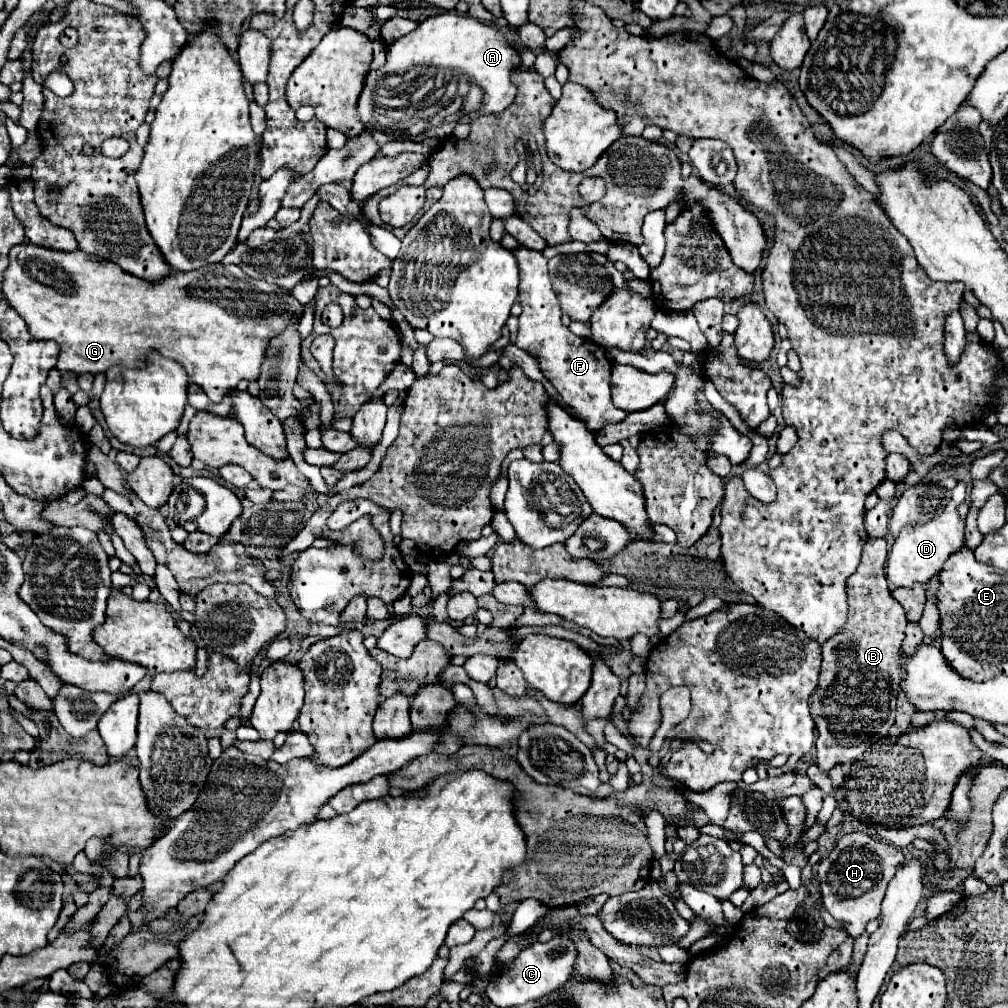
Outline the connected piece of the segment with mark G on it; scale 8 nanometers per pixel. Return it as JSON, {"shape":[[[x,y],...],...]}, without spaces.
{"shape":[[[18,244],[10,250],[8,254],[10,258],[10,264],[8,268],[4,270],[4,282],[2,282],[2,296],[4,300],[22,316],[22,320],[26,322],[30,334],[36,338],[36,340],[54,340],[58,346],[60,346],[60,354],[58,354],[58,370],[60,372],[74,372],[74,374],[84,374],[84,372],[90,372],[90,374],[98,374],[98,372],[106,372],[108,368],[112,366],[126,366],[126,368],[134,368],[134,366],[140,366],[144,356],[148,354],[148,350],[158,350],[162,356],[166,358],[172,358],[176,362],[180,362],[184,366],[184,370],[188,372],[190,380],[194,384],[198,384],[212,402],[220,402],[224,394],[228,394],[232,388],[238,386],[240,380],[256,380],[258,374],[260,374],[260,364],[262,364],[262,358],[264,358],[264,352],[266,352],[266,346],[268,342],[282,332],[282,328],[288,324],[288,320],[292,320],[294,316],[302,316],[304,312],[304,306],[298,304],[298,300],[290,294],[290,292],[284,292],[280,290],[278,286],[272,286],[268,284],[266,280],[256,280],[256,278],[250,278],[242,272],[240,266],[236,264],[210,264],[210,266],[204,266],[200,270],[192,270],[192,272],[172,272],[168,278],[164,280],[158,280],[158,282],[148,282],[148,280],[140,280],[124,270],[120,270],[120,266],[116,266],[114,262],[108,262],[108,260],[98,260],[98,258],[88,258],[88,254],[84,254],[82,250],[74,250],[74,252],[60,252],[60,250],[48,250],[48,248],[40,248],[40,260],[36,258],[30,258],[26,254],[26,244]]]}

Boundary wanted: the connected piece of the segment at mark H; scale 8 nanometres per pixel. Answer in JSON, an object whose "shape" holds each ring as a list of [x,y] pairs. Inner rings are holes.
{"shape":[[[866,832],[846,834],[838,840],[836,848],[820,862],[818,880],[822,906],[838,920],[850,936],[860,936],[866,924],[880,916],[880,904],[884,900],[884,890],[894,878],[898,866],[906,860],[904,852],[886,840],[878,840]]]}

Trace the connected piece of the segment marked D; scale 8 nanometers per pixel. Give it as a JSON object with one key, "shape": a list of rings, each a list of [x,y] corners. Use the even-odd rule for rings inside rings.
{"shape":[[[958,482],[956,486],[956,494],[954,498],[948,502],[946,510],[932,518],[926,524],[920,526],[906,526],[894,540],[894,546],[888,554],[888,566],[886,566],[886,576],[888,582],[894,586],[914,586],[916,582],[928,582],[934,574],[938,574],[944,566],[944,562],[948,560],[948,556],[952,552],[956,552],[958,548],[962,548],[962,538],[964,538],[964,520],[958,516],[956,506],[966,498],[966,484]]]}

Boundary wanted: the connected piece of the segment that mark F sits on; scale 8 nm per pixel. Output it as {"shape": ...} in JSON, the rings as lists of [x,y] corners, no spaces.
{"shape":[[[520,248],[514,254],[520,266],[520,304],[522,304],[516,346],[526,350],[528,354],[542,358],[540,360],[542,374],[558,390],[566,406],[588,426],[588,430],[598,432],[604,426],[622,422],[626,418],[626,412],[616,408],[610,398],[612,362],[608,362],[606,350],[590,340],[572,334],[562,324],[560,304],[548,278],[546,268],[548,260],[544,258],[544,254],[530,248]]]}

